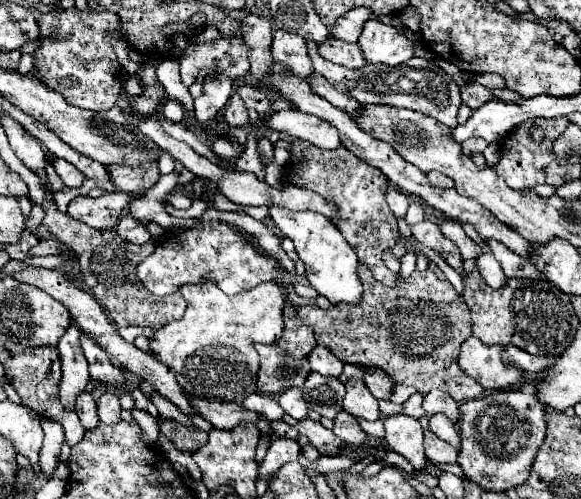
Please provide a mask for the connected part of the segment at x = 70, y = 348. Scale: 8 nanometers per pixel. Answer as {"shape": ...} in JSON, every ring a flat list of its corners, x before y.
{"shape":[[72,319,68,331,58,341,58,351,62,359,62,381,60,381,60,401,66,409,74,409,74,399,84,391,90,381,88,361,80,347,80,327]]}

